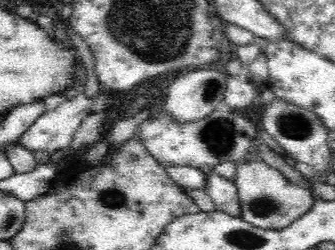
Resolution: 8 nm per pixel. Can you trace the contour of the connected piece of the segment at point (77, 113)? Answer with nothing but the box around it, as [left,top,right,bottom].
[17,90,115,154]

